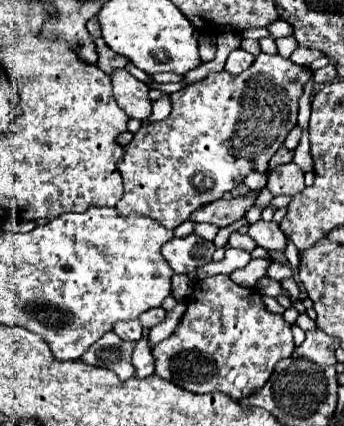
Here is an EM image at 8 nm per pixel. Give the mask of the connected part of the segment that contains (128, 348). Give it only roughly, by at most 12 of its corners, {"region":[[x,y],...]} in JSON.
{"region":[[108,332],[90,346],[82,362],[108,368],[120,380],[136,376],[136,342]]}

